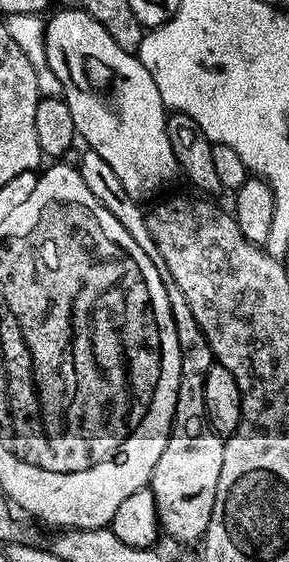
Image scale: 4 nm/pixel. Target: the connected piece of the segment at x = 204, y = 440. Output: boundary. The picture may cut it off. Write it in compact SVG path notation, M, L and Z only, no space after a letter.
M85 150L79 163L79 171L83 182L87 182L87 190L99 198L135 242L151 258L151 266L159 273L159 282L163 282L163 290L167 290L167 302L171 306L171 318L175 322L175 334L181 347L179 362L179 390L175 398L173 425L169 431L167 442L161 445L159 458L153 461L153 473L147 487L153 491L157 522L162 533L165 532L173 540L181 544L193 544L204 537L207 526L211 522L211 510L215 506L215 490L219 490L219 470L223 470L223 450L225 440L218 436L216 430L209 425L207 418L207 402L203 398L203 386L207 384L207 370L215 363L213 351L199 326L195 322L195 314L191 314L191 306L187 306L187 297L175 283L175 277L163 254L159 254L159 246L151 239L147 230L146 209L119 182L119 177L99 154Z

